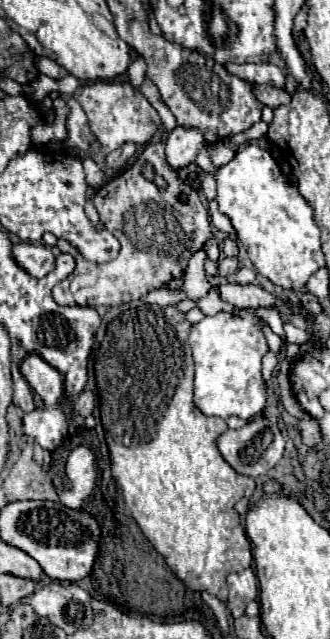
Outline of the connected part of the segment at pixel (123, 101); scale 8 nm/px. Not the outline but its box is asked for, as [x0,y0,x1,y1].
[76,82,160,154]

